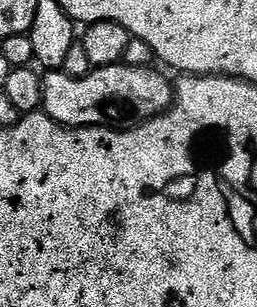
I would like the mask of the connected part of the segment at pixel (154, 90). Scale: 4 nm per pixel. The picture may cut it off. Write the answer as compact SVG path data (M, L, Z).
M122 63L95 67L86 77L72 77L63 71L46 72L41 82L43 112L51 120L71 129L88 129L90 125L129 127L158 117L173 105L175 85L155 70Z

